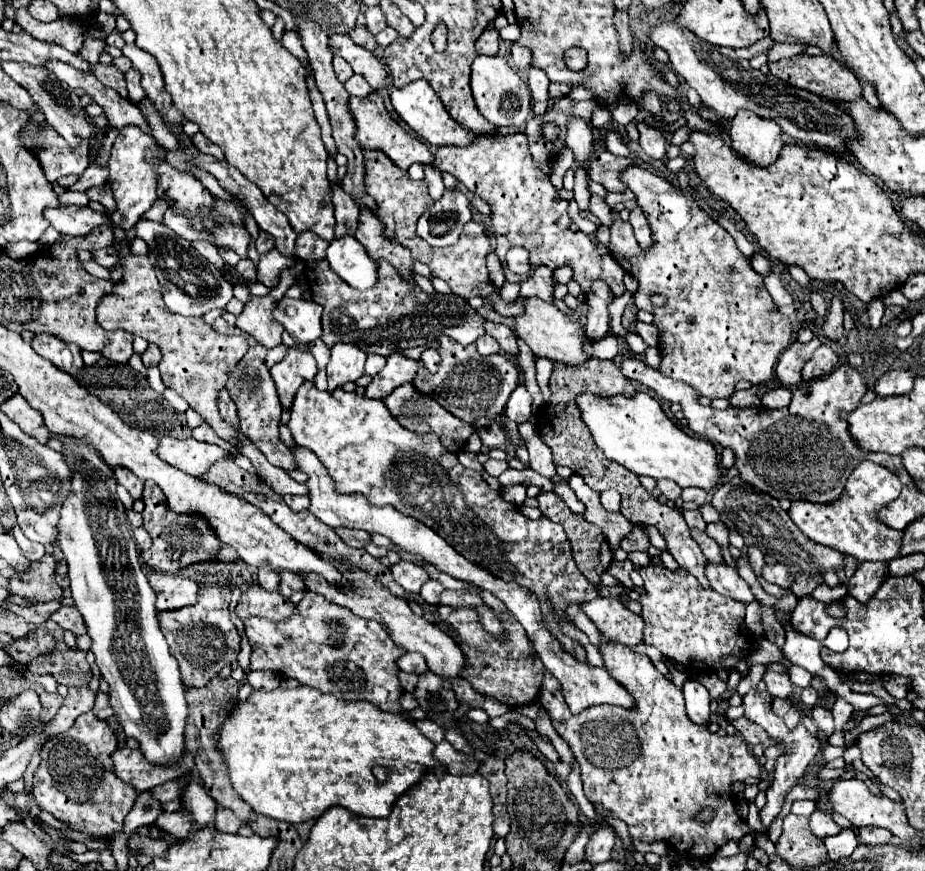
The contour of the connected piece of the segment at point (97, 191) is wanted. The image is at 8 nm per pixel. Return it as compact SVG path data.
M108 183L104 185L98 185L98 187L90 187L84 191L88 195L90 201L98 201L106 207L106 215L112 215L114 209L116 209L116 201L114 201L114 195L112 195L112 189Z

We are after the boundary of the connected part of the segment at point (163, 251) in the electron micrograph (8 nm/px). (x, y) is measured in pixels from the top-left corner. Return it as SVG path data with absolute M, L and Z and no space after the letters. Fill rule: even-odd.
M140 219L134 225L134 229L136 237L148 243L148 259L154 263L154 271L160 281L160 291L170 311L190 317L204 315L216 307L226 307L226 303L232 299L232 285L206 257L202 257L194 249L194 245L188 239L176 235L170 227L148 219Z

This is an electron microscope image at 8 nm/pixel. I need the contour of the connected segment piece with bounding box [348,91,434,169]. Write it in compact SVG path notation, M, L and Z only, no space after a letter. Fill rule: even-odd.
M372 91L366 97L350 97L348 109L354 115L356 121L356 133L354 139L362 149L376 149L382 151L386 157L390 157L400 169L408 169L412 163L432 163L434 155L430 153L428 145L420 141L418 137L410 137L408 131L400 127L398 121L390 117L390 113L384 107L384 99L378 91Z

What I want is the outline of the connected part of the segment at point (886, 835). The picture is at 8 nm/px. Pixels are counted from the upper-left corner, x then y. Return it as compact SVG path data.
M860 827L858 829L860 843L890 843L892 835L886 829L880 827Z

